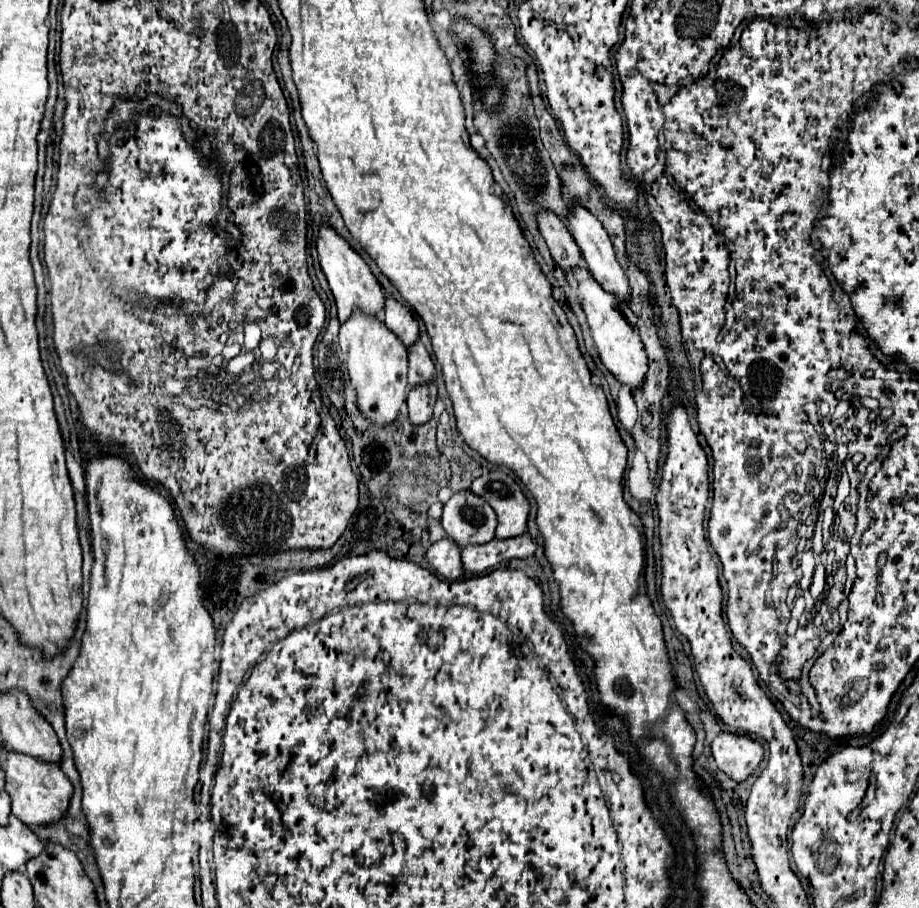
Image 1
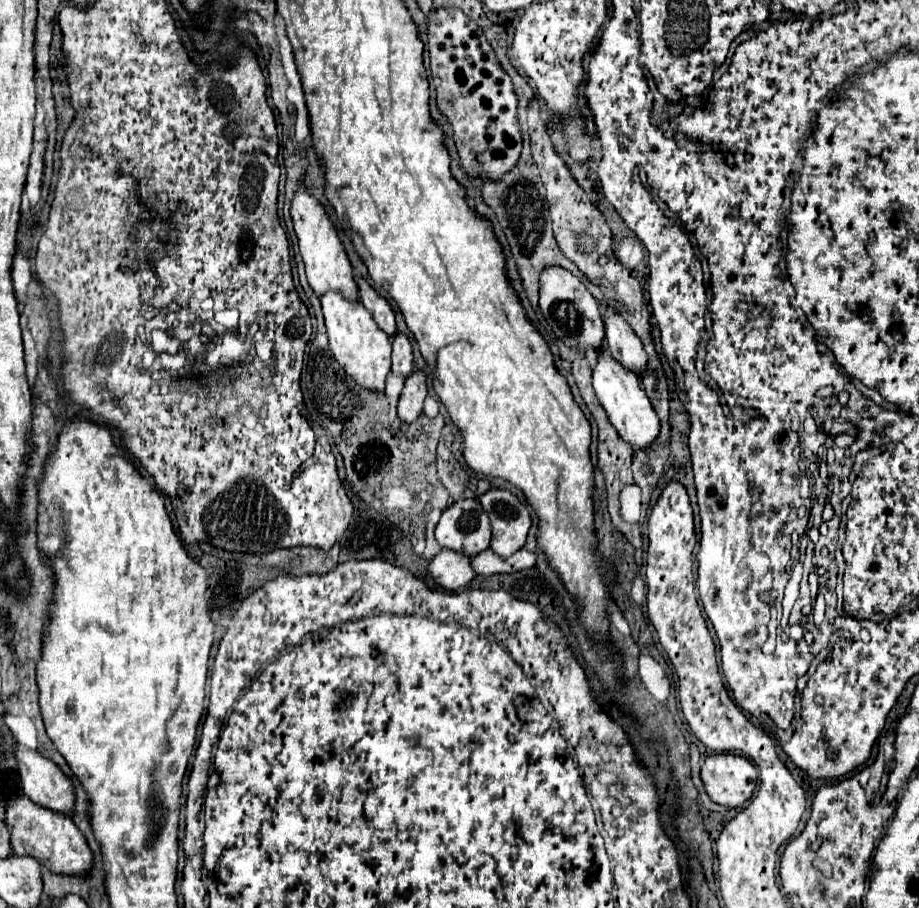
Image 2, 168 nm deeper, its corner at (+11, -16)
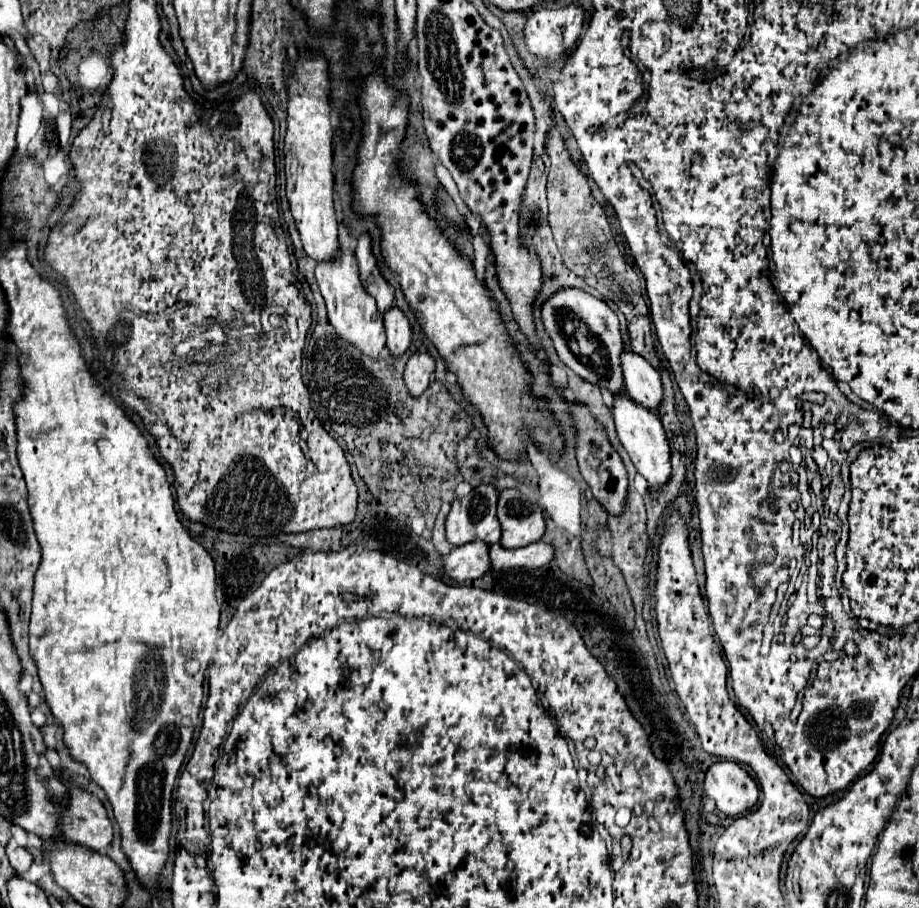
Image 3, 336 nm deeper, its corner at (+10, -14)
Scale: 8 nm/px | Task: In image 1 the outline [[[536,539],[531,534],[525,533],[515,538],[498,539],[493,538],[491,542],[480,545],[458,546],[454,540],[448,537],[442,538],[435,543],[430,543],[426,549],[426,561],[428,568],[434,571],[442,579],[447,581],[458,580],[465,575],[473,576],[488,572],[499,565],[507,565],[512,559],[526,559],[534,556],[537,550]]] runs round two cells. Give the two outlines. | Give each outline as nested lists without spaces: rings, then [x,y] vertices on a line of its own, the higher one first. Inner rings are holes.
[[[525,533],[515,538],[493,538],[491,542],[462,547],[462,567],[465,575],[473,576],[488,572],[499,565],[507,565],[512,559],[526,559],[537,550],[536,539]]]
[[[448,537],[428,545],[426,561],[434,574],[447,581],[465,576],[465,569],[462,567],[462,547]]]

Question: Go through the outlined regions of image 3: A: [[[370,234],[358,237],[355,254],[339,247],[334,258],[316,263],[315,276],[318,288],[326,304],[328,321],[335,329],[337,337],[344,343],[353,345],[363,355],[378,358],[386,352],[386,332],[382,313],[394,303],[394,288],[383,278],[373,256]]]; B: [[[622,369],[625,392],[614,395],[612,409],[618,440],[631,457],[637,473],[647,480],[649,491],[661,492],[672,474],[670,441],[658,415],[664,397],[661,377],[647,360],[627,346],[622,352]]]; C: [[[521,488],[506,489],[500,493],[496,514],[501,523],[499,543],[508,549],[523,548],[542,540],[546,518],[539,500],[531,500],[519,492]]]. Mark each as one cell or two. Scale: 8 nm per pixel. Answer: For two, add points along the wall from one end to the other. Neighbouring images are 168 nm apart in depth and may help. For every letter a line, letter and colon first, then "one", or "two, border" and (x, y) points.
A: two, border (354, 254), (360, 282), (374, 299), (377, 309), (381, 313)
B: two, border (626, 392), (636, 404), (657, 413)
C: one

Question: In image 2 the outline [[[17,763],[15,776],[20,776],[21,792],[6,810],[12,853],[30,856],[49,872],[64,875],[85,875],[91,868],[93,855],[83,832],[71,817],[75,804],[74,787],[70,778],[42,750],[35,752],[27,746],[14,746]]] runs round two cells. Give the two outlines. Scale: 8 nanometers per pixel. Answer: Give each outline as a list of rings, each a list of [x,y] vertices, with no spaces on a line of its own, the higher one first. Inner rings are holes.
[[[17,744],[14,746],[14,755],[17,763],[15,776],[20,776],[22,784],[19,784],[21,793],[32,799],[32,802],[44,806],[54,812],[71,815],[75,804],[74,787],[70,778],[51,759],[45,756],[42,750],[35,752],[27,746]]]
[[[21,792],[8,806],[5,814],[5,824],[10,831],[10,845],[13,854],[30,856],[39,862],[43,869],[56,874],[85,875],[88,873],[93,855],[83,832],[76,827],[71,815],[39,806]]]

